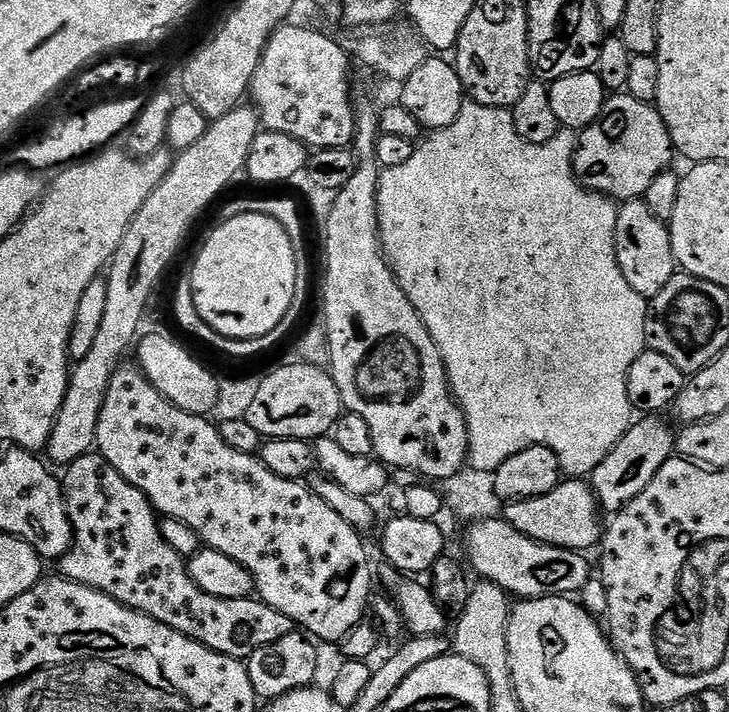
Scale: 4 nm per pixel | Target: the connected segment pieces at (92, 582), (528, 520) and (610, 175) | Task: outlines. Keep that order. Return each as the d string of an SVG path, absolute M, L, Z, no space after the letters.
M83 456L67 465L63 472L64 505L68 511L68 520L72 523L72 544L68 547L67 554L58 561L58 567L61 568L59 571L64 579L104 592L127 608L145 612L150 618L186 634L202 646L241 662L247 661L254 650L270 646L278 642L278 638L286 638L292 633L292 620L259 598L223 600L214 598L206 594L206 590L199 588L194 578L190 578L185 557L180 556L178 550L166 546L160 520L146 494L130 486L130 482L126 482L126 478L122 478L122 474L118 474L118 470L114 470L114 466L110 466L110 462L106 462L103 456Z
M565 479L554 490L550 490L550 494L542 494L529 500L513 500L503 507L503 519L514 526L514 530L526 534L532 540L573 550L588 550L591 544L596 546L601 543L602 512L595 492L583 479Z
M612 94L605 99L602 114L588 128L579 133L576 142L576 154L572 157L572 170L576 179L590 192L601 192L617 202L639 200L650 190L650 182L658 178L658 174L669 171L668 164L674 157L672 139L668 133L666 122L660 117L652 104L642 102L627 94Z

